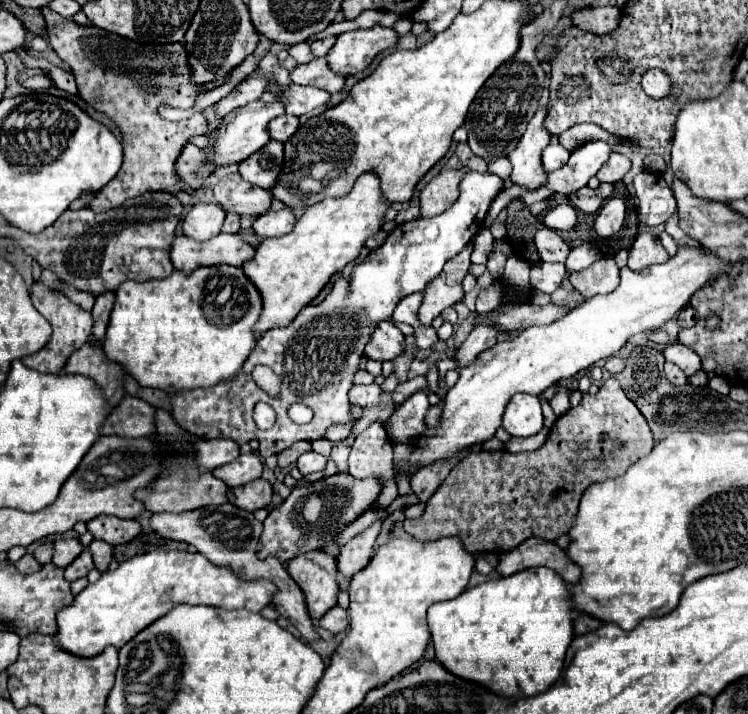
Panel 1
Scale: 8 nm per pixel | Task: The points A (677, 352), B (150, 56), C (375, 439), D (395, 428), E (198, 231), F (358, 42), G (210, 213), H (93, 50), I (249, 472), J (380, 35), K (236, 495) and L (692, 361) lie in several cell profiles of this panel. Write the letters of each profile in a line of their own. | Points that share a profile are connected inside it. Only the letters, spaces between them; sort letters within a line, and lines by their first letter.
A L
B H
C
D
E G
F J
I
K

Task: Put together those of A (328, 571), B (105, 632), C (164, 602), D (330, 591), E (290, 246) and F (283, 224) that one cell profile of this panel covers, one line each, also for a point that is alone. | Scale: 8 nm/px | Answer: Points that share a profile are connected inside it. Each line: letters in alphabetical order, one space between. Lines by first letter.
A D
B C
E
F

